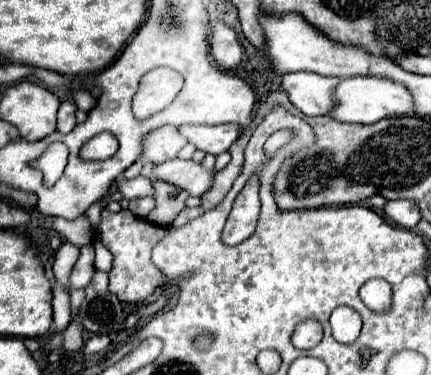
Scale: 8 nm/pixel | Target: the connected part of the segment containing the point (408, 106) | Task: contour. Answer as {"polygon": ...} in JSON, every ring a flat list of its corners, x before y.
{"polygon":[[350,77,342,79,334,89,334,107,328,117,344,123,376,123,384,117,412,115,412,97,404,85,378,77]]}

